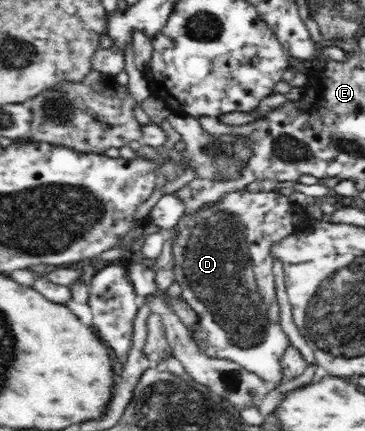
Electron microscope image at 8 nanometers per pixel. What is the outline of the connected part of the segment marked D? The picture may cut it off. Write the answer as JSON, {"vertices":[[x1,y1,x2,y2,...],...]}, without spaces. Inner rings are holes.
{"vertices":[[236,191,225,193,221,199,222,202,216,203,216,206,205,205,197,213,186,213,178,220,178,237,173,247,175,281,181,286,180,297,197,315,197,324,190,331,201,351,210,358,236,362,275,389,285,380,281,358,290,342,280,326,271,246,282,238,287,240,290,234,304,228,306,222,310,222,310,216,304,212,303,205,290,204,286,198,274,192,250,194]]}

